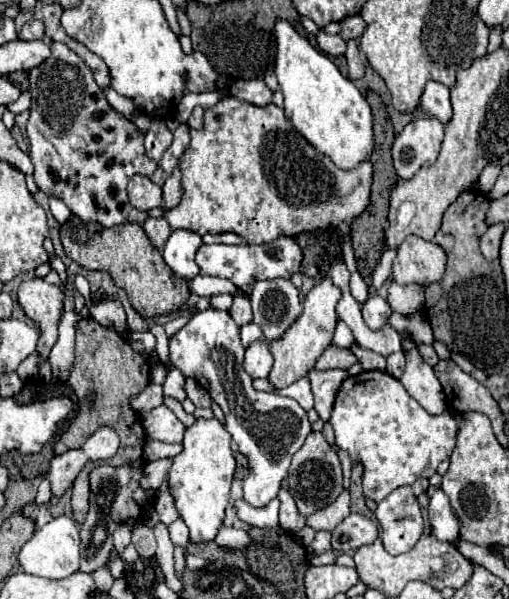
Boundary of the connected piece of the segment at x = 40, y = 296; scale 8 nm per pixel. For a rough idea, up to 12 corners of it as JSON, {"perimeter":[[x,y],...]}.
{"perimeter":[[33,277],[19,285],[25,315],[41,327],[39,363],[49,359],[65,295]]}

